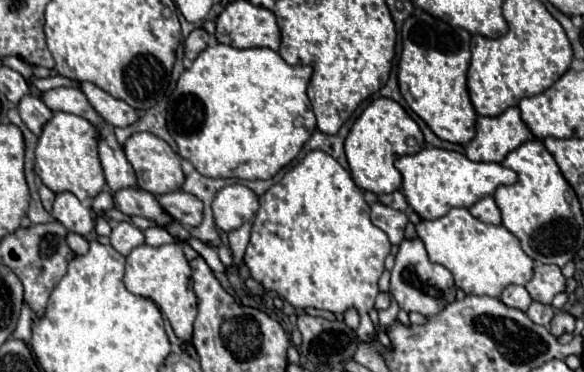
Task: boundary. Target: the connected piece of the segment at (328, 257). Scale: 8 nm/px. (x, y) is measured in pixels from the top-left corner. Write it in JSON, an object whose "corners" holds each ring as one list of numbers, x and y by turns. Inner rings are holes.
{"corners":[[310,151,280,179,280,183,272,185,260,197,260,209,252,221,244,263,252,279,262,283,266,291,276,291,296,309,314,307,332,313,356,309,360,315,357,338,359,342,365,342,374,339,374,323,370,321,369,313,378,295,378,279,384,271,384,259,390,253,390,247,392,243,388,241,386,233,372,225,364,191,356,187,350,173,328,153]]}

